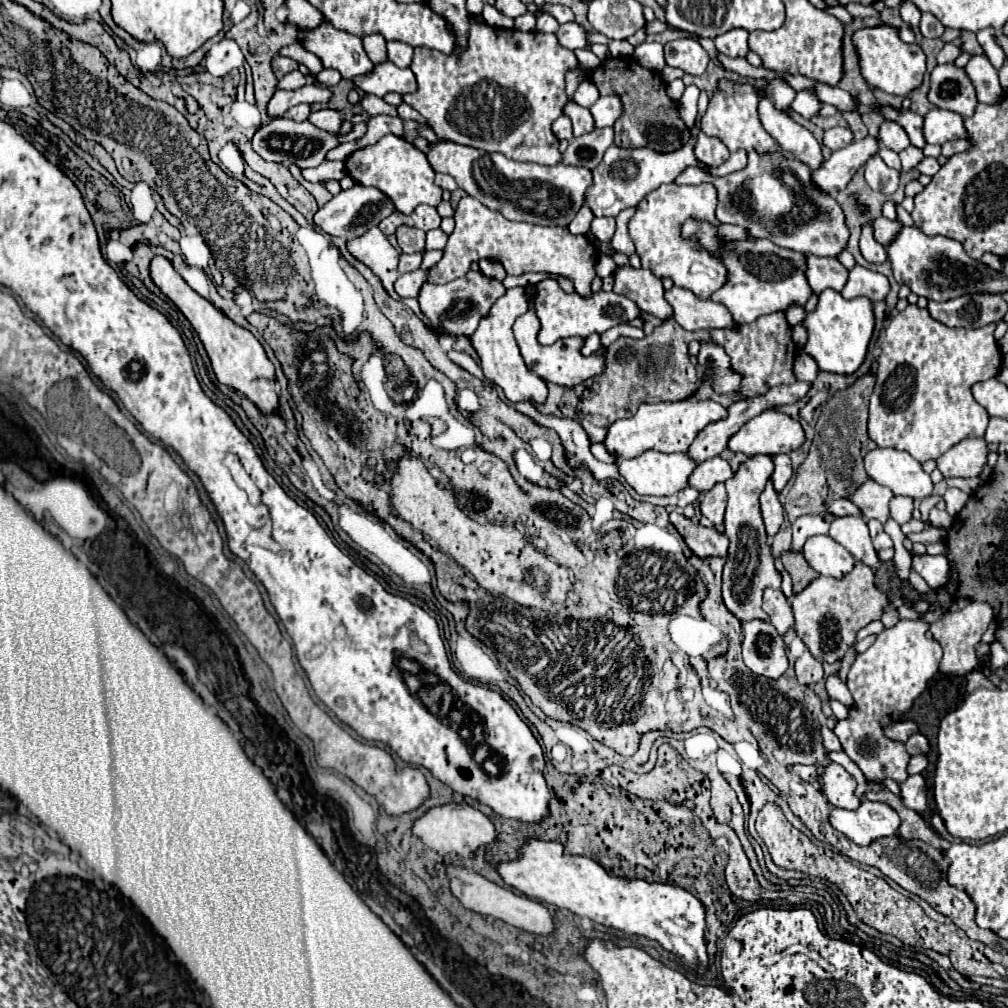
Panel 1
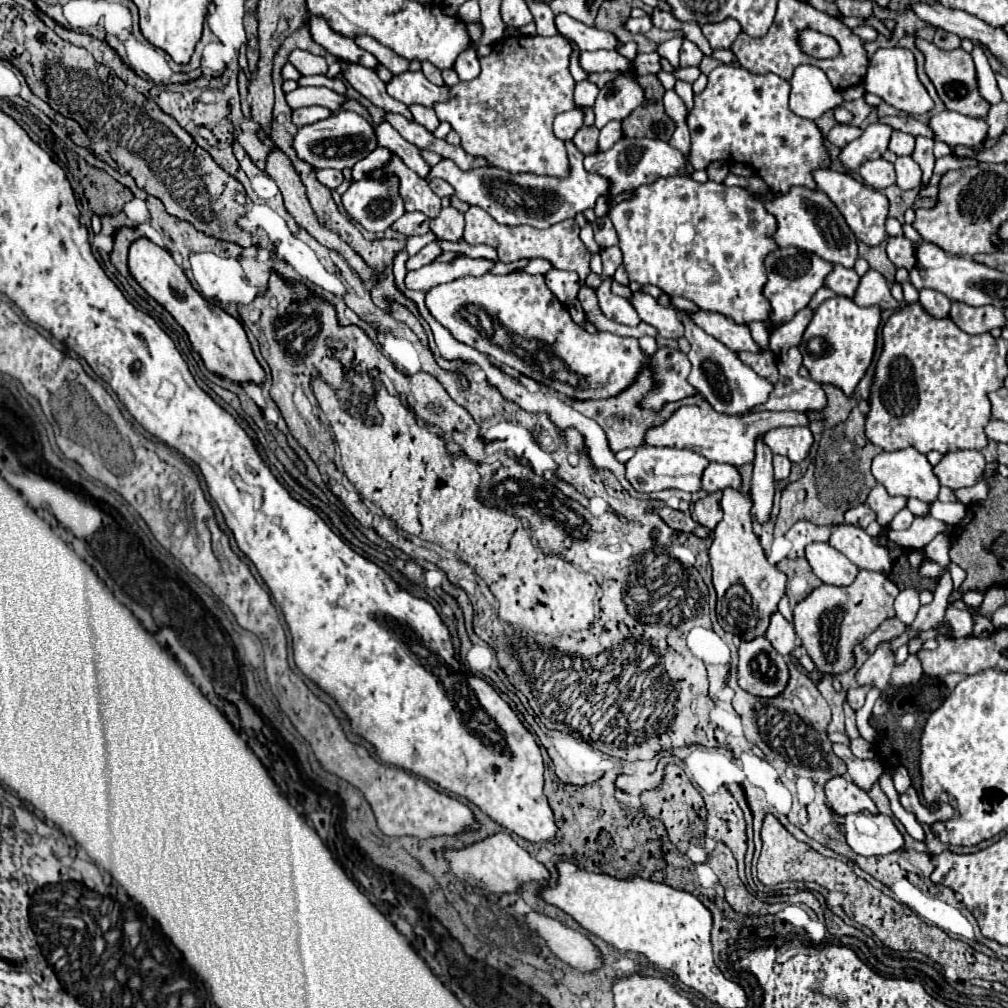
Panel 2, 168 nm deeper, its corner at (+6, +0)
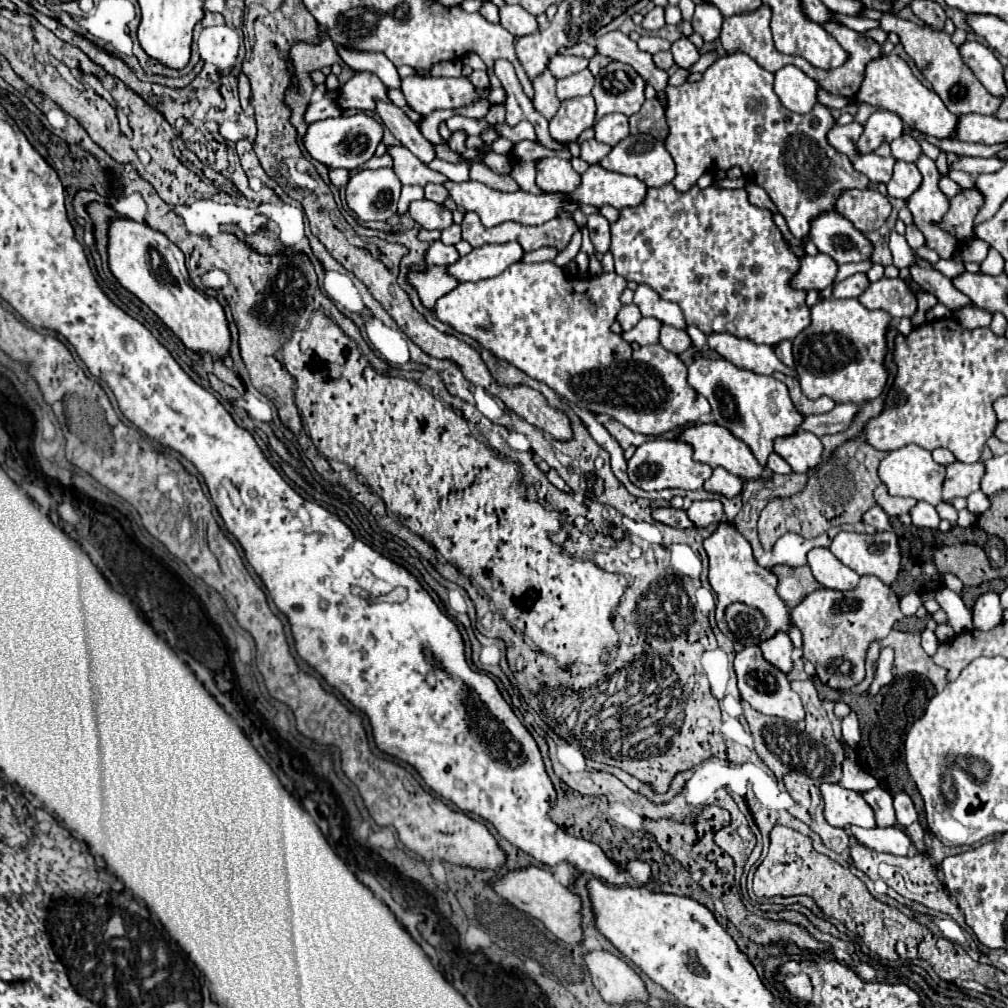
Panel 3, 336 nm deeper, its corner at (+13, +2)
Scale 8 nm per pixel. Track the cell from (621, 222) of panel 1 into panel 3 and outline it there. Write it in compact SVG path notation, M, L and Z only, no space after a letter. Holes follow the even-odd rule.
M513 263L501 275L477 283L459 283L453 291L437 299L435 315L461 335L469 335L483 349L491 351L497 359L515 365L529 377L547 383L559 397L575 403L591 413L605 413L621 421L631 431L643 435L659 435L663 431L697 423L701 415L709 413L709 403L703 395L695 393L685 379L685 363L659 343L645 345L637 353L621 335L609 327L621 307L619 295L627 281L617 273L603 273L595 279L581 279L577 285L563 275L563 269L553 263Z

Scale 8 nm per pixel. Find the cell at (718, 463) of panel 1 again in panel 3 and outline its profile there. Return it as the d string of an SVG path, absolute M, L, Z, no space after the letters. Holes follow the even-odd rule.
M715 467L713 475L705 481L703 489L711 491L711 493L721 493L725 497L735 497L741 491L741 485L743 483L741 483L741 479L737 475L729 473L723 467Z

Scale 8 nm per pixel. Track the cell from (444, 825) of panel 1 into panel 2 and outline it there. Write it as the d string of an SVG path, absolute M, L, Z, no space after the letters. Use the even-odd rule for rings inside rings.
M496 833L494 837L488 837L464 849L446 849L444 857L448 859L452 873L458 879L470 883L472 887L480 887L492 893L520 895L520 891L524 889L536 891L550 881L550 871L534 857L530 857L508 833Z

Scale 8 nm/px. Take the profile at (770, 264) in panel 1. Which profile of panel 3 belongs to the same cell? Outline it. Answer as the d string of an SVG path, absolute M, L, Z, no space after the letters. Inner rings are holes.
M817 253L815 257L803 255L799 257L799 271L791 279L791 287L797 291L807 289L825 289L835 281L837 275L837 263L831 261L831 257Z

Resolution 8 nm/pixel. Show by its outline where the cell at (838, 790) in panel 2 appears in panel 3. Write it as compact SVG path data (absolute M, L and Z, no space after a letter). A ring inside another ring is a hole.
M823 783L821 793L825 799L825 819L833 827L875 827L873 809L863 801L863 797L839 783Z

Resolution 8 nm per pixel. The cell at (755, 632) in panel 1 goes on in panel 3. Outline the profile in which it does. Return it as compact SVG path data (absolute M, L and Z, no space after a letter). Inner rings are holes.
M749 645L743 647L737 655L735 655L735 665L733 665L735 673L737 673L737 685L739 685L739 693L741 697L759 713L765 715L777 715L783 717L787 721L801 721L803 719L803 705L799 695L789 687L789 679L781 669L775 669L761 653L761 649L757 645Z

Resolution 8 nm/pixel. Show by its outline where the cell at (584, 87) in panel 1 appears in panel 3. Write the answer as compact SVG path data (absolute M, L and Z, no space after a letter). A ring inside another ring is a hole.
M589 69L557 81L557 97L561 101L571 99L571 97L579 97L579 95L589 95L591 89L593 89L593 75Z

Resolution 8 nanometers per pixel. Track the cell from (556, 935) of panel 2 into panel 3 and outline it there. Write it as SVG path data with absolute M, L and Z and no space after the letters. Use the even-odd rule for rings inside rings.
M595 949L583 955L585 967L591 975L595 989L609 1003L625 1003L625 1001L647 1001L645 985L641 977L619 957L609 951Z

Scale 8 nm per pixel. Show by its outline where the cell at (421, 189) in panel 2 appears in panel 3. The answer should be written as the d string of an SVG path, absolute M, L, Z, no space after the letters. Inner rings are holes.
M427 199L411 201L409 215L413 221L417 221L425 229L439 229L441 231L453 223L449 209L433 203L433 201L427 201Z

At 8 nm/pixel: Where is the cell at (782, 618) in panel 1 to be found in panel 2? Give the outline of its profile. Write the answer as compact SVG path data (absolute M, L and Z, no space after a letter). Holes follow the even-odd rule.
M774 613L770 619L770 627L766 631L766 639L780 655L788 657L794 651L796 633L794 633L794 627L780 613Z

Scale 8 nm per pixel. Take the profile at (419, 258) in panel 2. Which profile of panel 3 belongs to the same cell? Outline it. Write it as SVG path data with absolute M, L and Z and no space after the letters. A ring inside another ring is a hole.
M435 241L429 245L429 249L425 251L425 263L427 265L451 265L459 259L459 253L455 251L455 247L449 247L441 241Z

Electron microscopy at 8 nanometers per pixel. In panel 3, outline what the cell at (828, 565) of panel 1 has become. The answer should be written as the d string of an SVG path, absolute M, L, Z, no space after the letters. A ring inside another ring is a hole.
M817 547L807 553L807 563L813 571L813 577L827 589L847 591L859 583L859 575L843 565L829 549Z

